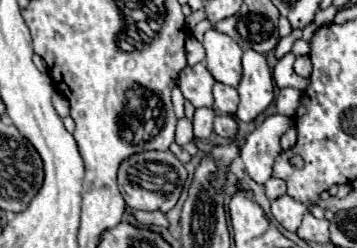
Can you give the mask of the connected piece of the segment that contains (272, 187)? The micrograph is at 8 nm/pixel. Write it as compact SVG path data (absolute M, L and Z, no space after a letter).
M270 178L270 180L264 184L264 188L266 188L266 196L268 196L268 200L276 200L276 198L280 198L280 196L286 194L286 190L284 190L284 182L280 182L278 178Z

